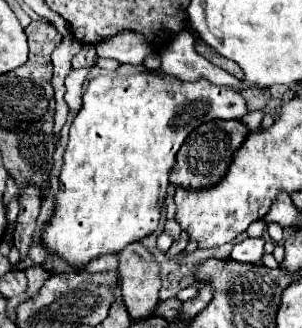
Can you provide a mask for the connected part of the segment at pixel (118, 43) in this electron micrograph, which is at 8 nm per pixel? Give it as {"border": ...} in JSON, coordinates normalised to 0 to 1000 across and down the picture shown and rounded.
{"border":[[[401,95],[394,107],[321,137],[328,174],[368,174],[394,192],[467,198],[487,168],[513,162],[513,149],[483,116],[440,95]]]}

